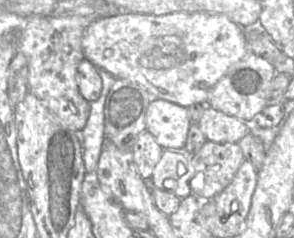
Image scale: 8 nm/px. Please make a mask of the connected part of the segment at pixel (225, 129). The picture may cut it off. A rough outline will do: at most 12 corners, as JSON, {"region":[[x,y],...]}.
{"region":[[208,105],[197,125],[208,141],[238,143],[249,124]]}

